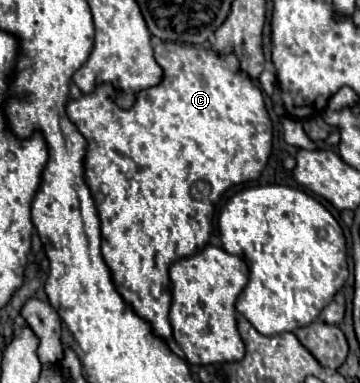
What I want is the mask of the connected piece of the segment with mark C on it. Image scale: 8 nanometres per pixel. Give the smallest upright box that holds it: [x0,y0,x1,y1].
[66,42,272,340]

